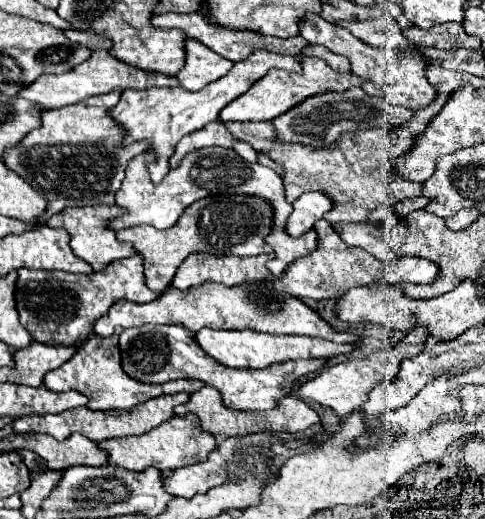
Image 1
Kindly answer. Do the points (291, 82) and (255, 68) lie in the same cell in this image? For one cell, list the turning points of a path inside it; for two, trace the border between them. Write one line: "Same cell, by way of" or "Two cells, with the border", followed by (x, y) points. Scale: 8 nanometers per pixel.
Two cells, with the border (219, 120), (220, 113), (232, 101), (246, 93), (268, 71), (281, 69), (299, 73), (302, 70), (299, 56)

